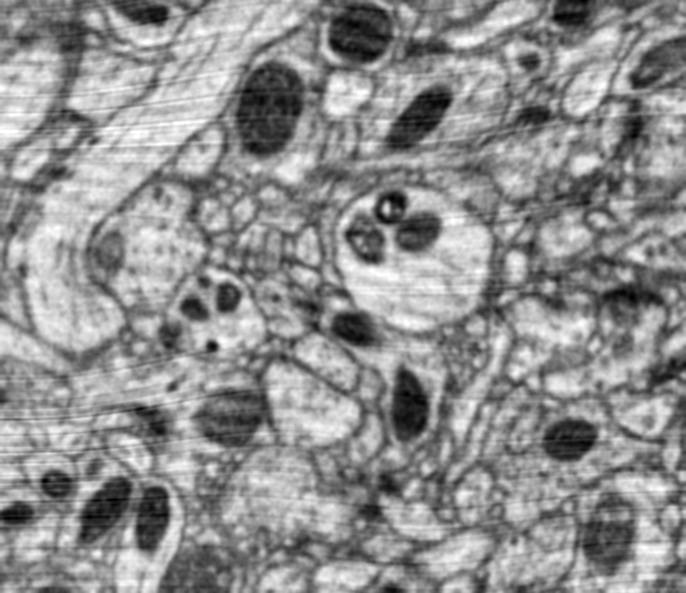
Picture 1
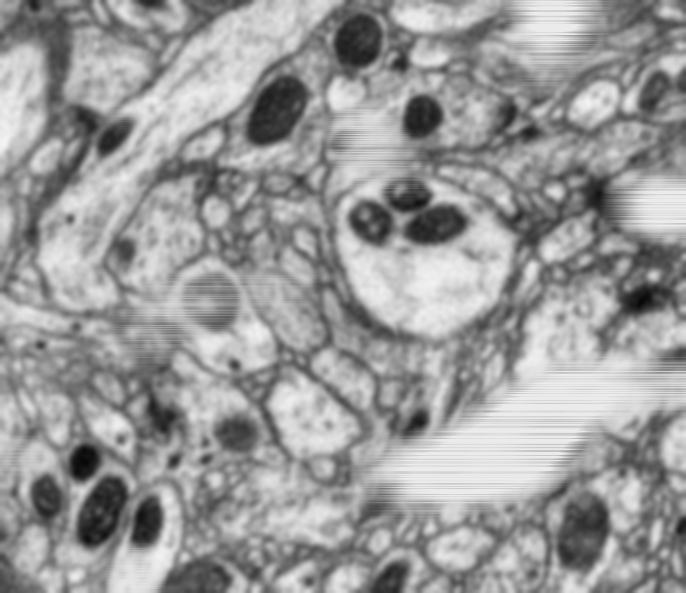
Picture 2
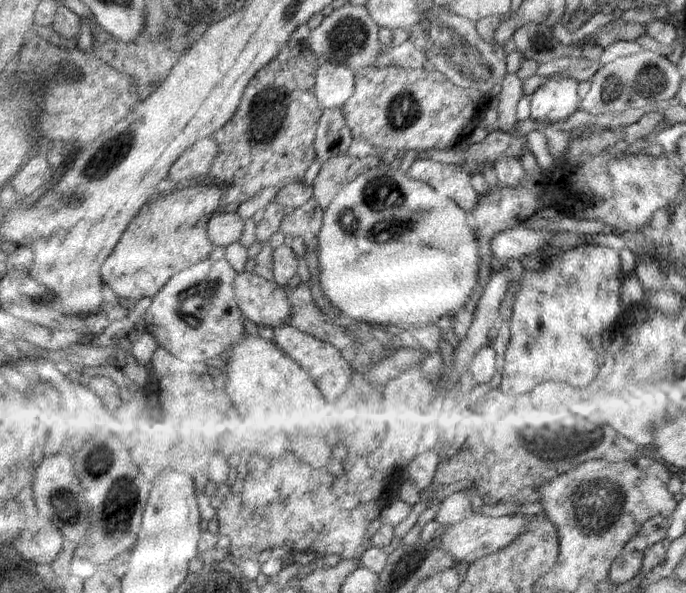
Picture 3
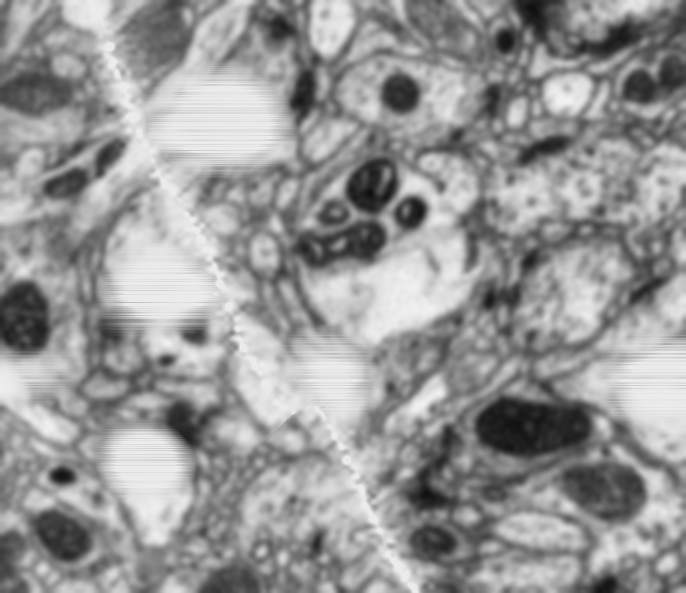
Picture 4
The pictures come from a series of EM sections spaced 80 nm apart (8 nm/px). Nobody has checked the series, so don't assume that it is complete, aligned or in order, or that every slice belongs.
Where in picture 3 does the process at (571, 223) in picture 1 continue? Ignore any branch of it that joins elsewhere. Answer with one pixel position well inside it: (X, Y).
(516, 243)

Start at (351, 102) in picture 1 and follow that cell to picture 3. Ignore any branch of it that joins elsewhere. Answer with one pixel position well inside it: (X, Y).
(335, 84)

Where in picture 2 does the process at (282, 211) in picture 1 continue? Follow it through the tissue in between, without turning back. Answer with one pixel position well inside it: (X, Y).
(309, 210)

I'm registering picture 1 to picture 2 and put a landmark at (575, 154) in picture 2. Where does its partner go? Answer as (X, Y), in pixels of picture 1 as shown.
(562, 143)

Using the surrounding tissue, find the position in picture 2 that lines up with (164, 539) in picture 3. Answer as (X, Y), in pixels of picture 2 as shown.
(149, 537)

